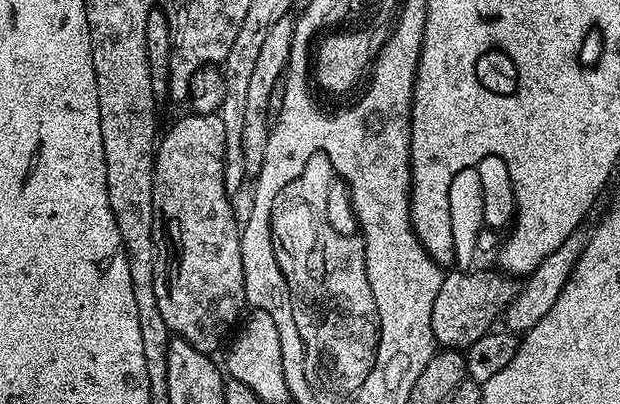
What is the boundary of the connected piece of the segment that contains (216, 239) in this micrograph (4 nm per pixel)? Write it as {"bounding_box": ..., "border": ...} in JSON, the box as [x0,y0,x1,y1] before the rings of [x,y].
{"bounding_box":[155,111,247,355],"border":[[[191,111],[187,115],[164,137],[162,134],[155,151],[155,294],[157,311],[161,311],[161,319],[165,319],[168,330],[178,340],[211,355],[223,340],[222,345],[228,340],[227,332],[230,331],[231,324],[236,320],[235,325],[240,320],[247,305],[245,275],[241,263],[241,221],[240,218],[235,218],[232,198],[225,187],[225,123],[219,118],[218,112],[199,114]]]}

